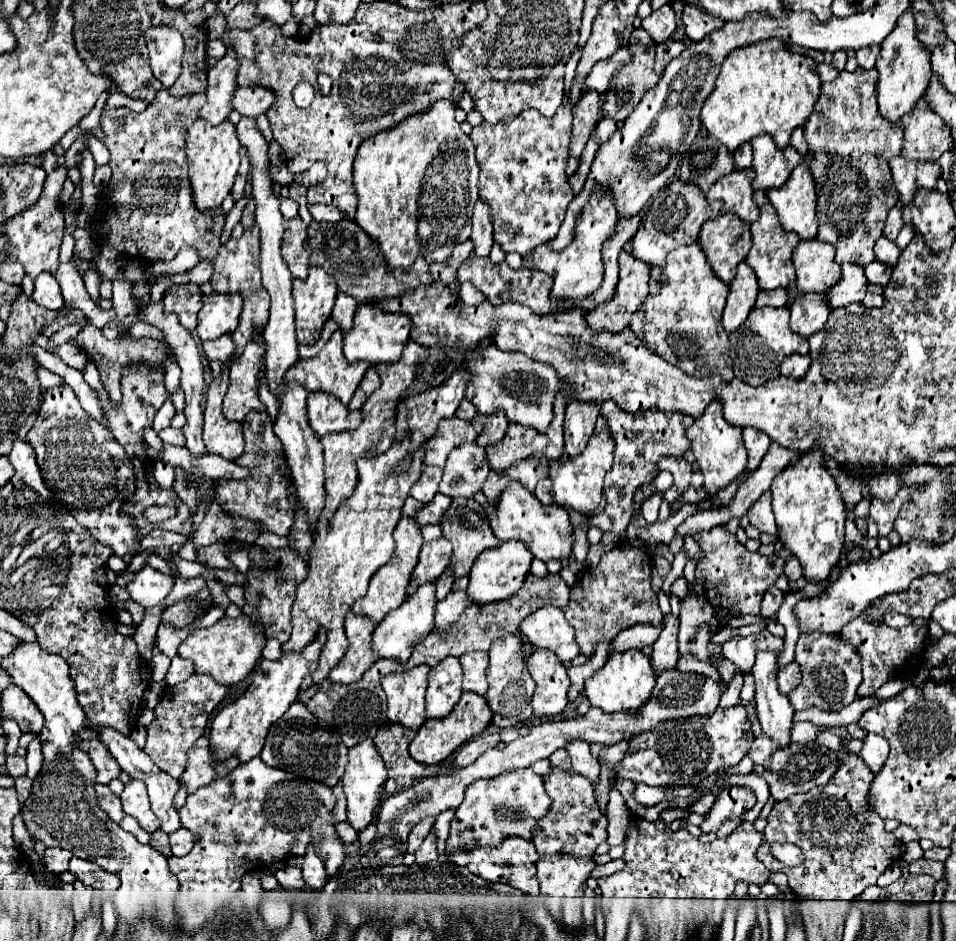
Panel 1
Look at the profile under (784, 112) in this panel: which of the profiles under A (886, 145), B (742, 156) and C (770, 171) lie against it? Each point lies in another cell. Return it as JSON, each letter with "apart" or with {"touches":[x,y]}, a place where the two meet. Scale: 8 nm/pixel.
{"A":{"touches":[813,106]},"B":{"touches":[740,145]},"C":{"touches":[772,138]}}

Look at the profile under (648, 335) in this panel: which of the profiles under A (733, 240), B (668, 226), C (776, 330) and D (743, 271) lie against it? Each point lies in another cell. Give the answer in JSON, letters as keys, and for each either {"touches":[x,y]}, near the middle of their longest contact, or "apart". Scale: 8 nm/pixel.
{"A":{"touches":[710,265]},"B":{"touches":[670,253]},"C":{"touches":[730,355]},"D":{"touches":[722,311]}}

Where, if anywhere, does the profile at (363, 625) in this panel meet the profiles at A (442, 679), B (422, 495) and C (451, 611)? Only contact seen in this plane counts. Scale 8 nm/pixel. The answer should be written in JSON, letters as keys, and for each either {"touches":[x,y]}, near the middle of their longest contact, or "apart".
{"A":"apart","B":"apart","C":"apart"}

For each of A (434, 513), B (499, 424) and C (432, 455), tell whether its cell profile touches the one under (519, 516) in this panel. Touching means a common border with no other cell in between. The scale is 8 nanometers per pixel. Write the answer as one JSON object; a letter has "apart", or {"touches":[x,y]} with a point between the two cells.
{"A":"apart","B":"apart","C":"apart"}

